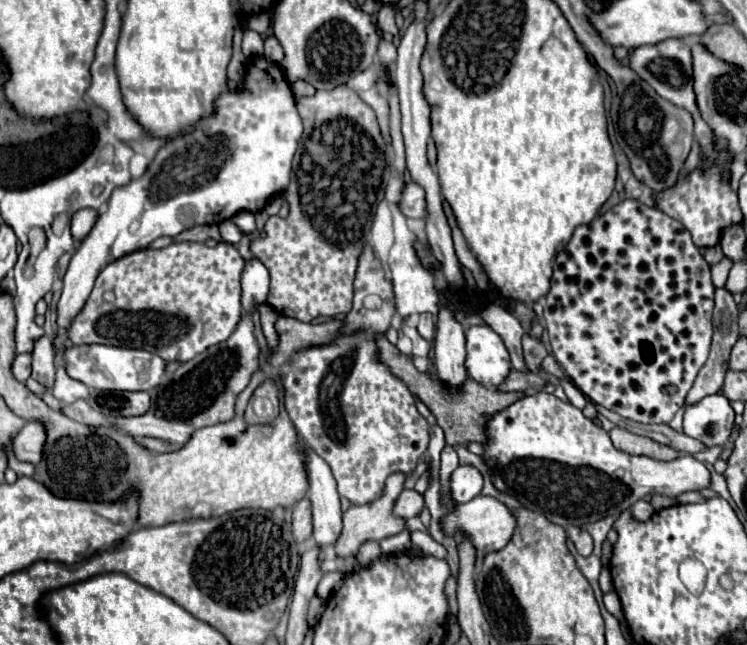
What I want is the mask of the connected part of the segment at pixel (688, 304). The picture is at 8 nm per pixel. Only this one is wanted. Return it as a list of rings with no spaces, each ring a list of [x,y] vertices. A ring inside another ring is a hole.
[[[626,199],[592,223],[576,227],[572,239],[554,261],[544,321],[556,361],[590,401],[632,421],[670,423],[708,359],[712,309],[710,265],[686,227],[656,207]]]

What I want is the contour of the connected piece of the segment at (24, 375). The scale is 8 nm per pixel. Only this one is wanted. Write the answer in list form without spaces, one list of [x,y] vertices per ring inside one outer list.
[[[24,353],[24,355],[16,355],[14,363],[12,363],[12,375],[20,381],[20,383],[26,383],[26,379],[30,377],[30,355]]]

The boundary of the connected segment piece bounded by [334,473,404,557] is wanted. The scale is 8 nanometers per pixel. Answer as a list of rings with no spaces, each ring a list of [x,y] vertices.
[[[394,473],[386,481],[382,499],[376,499],[374,503],[368,503],[368,505],[352,505],[344,513],[344,517],[342,517],[342,521],[344,521],[342,533],[340,533],[338,541],[334,543],[334,551],[336,551],[338,557],[354,557],[354,555],[358,555],[358,549],[360,549],[362,543],[366,543],[366,541],[378,541],[380,543],[382,539],[388,539],[388,537],[400,533],[404,529],[404,519],[398,519],[398,517],[392,515],[392,503],[400,495],[402,485],[404,485],[404,475]]]

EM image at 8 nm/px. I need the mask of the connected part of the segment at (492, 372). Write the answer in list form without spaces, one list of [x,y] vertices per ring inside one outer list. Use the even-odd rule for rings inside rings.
[[[472,325],[466,329],[466,371],[488,387],[498,387],[510,373],[510,357],[502,339],[488,325]]]

